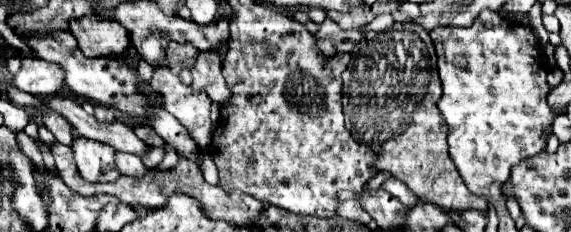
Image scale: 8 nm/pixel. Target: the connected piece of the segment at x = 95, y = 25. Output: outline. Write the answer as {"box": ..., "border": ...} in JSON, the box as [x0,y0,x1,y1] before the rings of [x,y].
{"box":[69,16,131,58],"border":[[[81,16],[69,20],[69,32],[73,32],[81,52],[89,58],[117,56],[131,46],[127,30],[97,16]]]}

